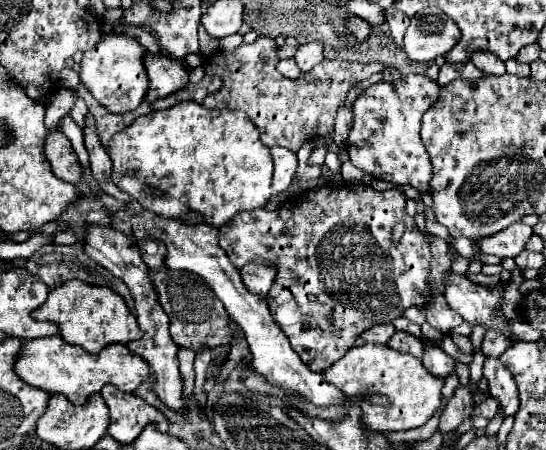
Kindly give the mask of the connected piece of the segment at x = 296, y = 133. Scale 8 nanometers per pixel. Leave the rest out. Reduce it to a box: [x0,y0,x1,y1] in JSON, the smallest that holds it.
[204,36,362,152]

